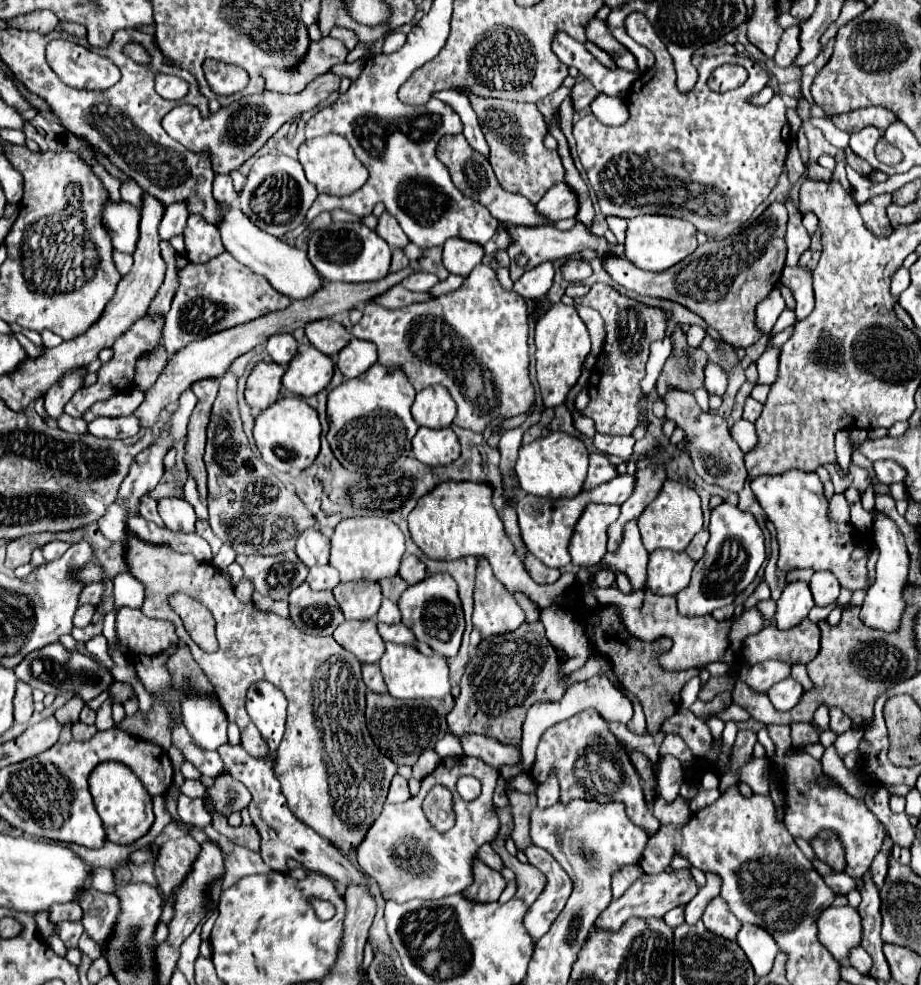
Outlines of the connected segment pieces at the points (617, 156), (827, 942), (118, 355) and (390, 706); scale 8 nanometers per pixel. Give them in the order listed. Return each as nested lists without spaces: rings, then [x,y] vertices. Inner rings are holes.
[[[642,13],[628,15],[626,31],[656,57],[654,67],[644,71],[628,93],[628,121],[620,127],[610,127],[594,113],[588,113],[574,123],[578,157],[598,197],[600,209],[604,215],[630,213],[616,215],[624,219],[644,213],[672,215],[690,221],[708,239],[724,239],[751,218],[754,209],[770,195],[784,171],[788,153],[786,135],[790,137],[786,105],[780,95],[766,105],[750,103],[752,97],[766,87],[768,71],[762,69],[758,61],[742,55],[694,55],[692,63],[700,79],[688,95],[678,93],[672,57],[648,19]],[[724,63],[740,63],[752,71],[742,87],[722,95],[712,93],[706,79],[712,69]],[[668,149],[678,149],[682,153],[682,167],[666,163],[664,155]]]
[[[850,905],[824,909],[818,919],[818,939],[840,963],[844,963],[850,951],[862,943],[858,911]]]
[[[144,315],[142,319],[138,319],[132,329],[128,329],[128,333],[120,335],[116,339],[116,343],[112,345],[112,351],[114,351],[114,357],[104,363],[98,371],[98,381],[90,387],[82,387],[74,393],[74,397],[68,401],[68,405],[64,407],[64,411],[72,417],[82,417],[96,401],[104,401],[116,393],[124,393],[124,391],[130,391],[134,389],[134,375],[136,375],[136,361],[140,357],[144,357],[144,353],[152,353],[160,347],[160,341],[162,341],[162,329],[164,329],[164,315]]]
[[[454,685],[448,697],[440,699],[416,699],[416,701],[400,701],[392,695],[384,693],[366,693],[366,723],[368,731],[380,749],[382,755],[390,757],[396,765],[414,765],[416,759],[426,751],[434,749],[434,745],[440,741],[440,737],[448,731],[446,715],[452,711],[456,703],[456,695],[460,693],[460,687]]]

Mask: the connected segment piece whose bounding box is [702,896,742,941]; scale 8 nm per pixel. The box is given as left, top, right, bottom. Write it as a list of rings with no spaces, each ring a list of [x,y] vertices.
[[[721,896],[712,899],[712,903],[708,907],[708,913],[702,915],[702,921],[712,933],[716,933],[724,939],[730,939],[730,941],[736,939],[736,935],[742,927],[742,923],[728,911],[728,905],[724,903]]]

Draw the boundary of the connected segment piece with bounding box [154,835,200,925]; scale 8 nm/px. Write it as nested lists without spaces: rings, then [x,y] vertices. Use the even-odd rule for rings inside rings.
[[[190,835],[174,841],[166,841],[158,851],[158,859],[154,861],[156,883],[160,891],[164,891],[164,897],[168,899],[160,917],[164,925],[168,925],[168,921],[174,915],[172,903],[176,903],[176,897],[172,897],[172,891],[180,887],[182,881],[188,877],[198,855],[200,855],[200,845]]]

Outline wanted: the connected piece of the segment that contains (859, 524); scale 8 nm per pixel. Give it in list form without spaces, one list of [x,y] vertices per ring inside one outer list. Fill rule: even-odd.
[[[856,503],[856,505],[850,507],[850,523],[856,525],[856,529],[860,533],[866,533],[868,535],[870,533],[870,527],[872,527],[872,515],[868,511],[864,511],[860,503]]]

